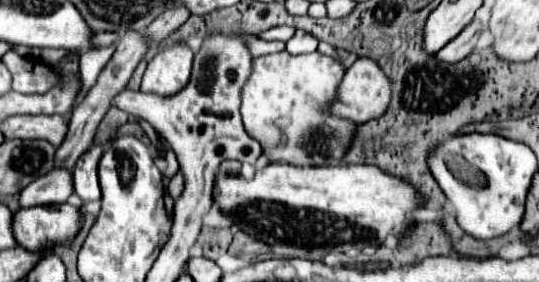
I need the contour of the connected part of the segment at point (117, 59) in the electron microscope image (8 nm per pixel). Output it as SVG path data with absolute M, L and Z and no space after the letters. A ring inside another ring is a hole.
M125 32L121 42L117 44L117 50L113 52L111 60L105 64L105 68L101 70L97 82L89 88L87 96L79 102L79 106L73 110L71 114L71 122L69 122L69 132L67 132L67 138L65 142L61 144L61 148L57 150L57 156L55 156L55 166L67 166L67 168L73 168L77 158L93 144L93 136L95 136L95 130L101 122L101 118L107 114L107 110L111 108L113 104L113 98L127 86L133 70L137 68L137 64L141 62L143 54L147 52L149 48L149 42L143 40L141 34L137 32Z

